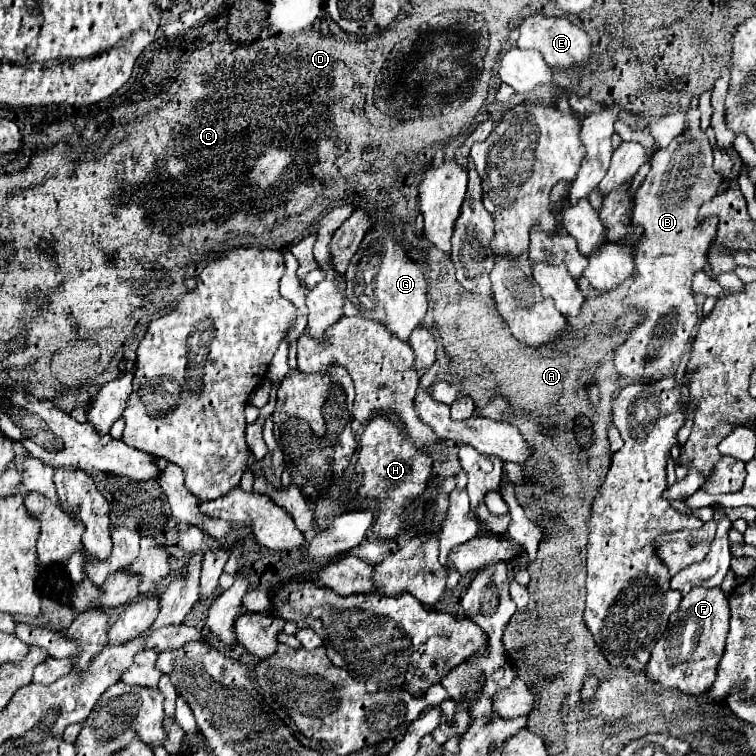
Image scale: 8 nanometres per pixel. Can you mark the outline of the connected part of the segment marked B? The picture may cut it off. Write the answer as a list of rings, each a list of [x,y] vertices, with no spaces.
[[[683,133],[677,135],[671,145],[661,147],[651,159],[651,171],[635,193],[633,207],[633,225],[641,225],[645,229],[643,241],[635,243],[635,281],[627,291],[625,305],[637,307],[645,313],[643,323],[629,335],[629,341],[619,345],[615,351],[615,367],[623,377],[641,383],[653,383],[661,377],[667,377],[675,371],[681,355],[687,351],[687,343],[697,325],[697,305],[691,295],[691,279],[697,271],[703,269],[705,253],[709,249],[711,237],[717,229],[717,215],[707,217],[705,221],[697,217],[699,205],[713,199],[711,189],[717,189],[721,183],[721,175],[713,169],[713,149],[705,133]]]

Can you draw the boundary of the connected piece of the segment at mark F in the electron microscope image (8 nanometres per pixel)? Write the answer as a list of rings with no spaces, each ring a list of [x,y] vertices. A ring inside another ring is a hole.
[[[693,587],[681,599],[677,611],[671,613],[669,625],[667,625],[663,637],[657,641],[657,645],[651,653],[647,673],[653,677],[653,681],[661,681],[667,687],[675,687],[675,689],[689,693],[689,695],[701,695],[701,693],[705,693],[705,689],[711,689],[711,685],[715,681],[717,665],[725,653],[727,635],[729,635],[729,601],[727,601],[725,593],[719,587],[713,587],[713,589]]]

